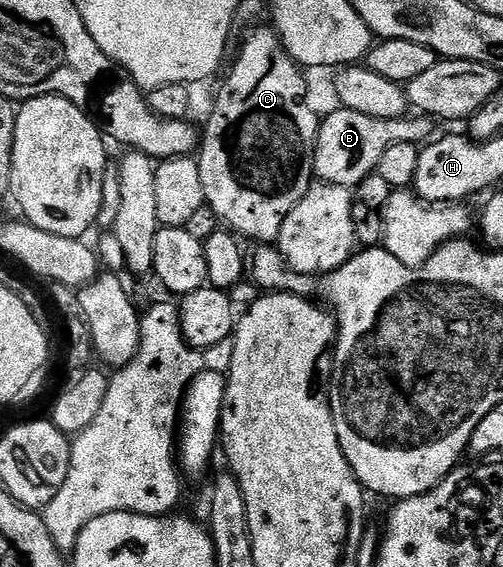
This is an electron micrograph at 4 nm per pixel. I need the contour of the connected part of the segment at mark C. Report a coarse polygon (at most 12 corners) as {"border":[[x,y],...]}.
{"border":[[273,28],[217,86],[196,160],[239,238],[277,242],[319,114]]}

